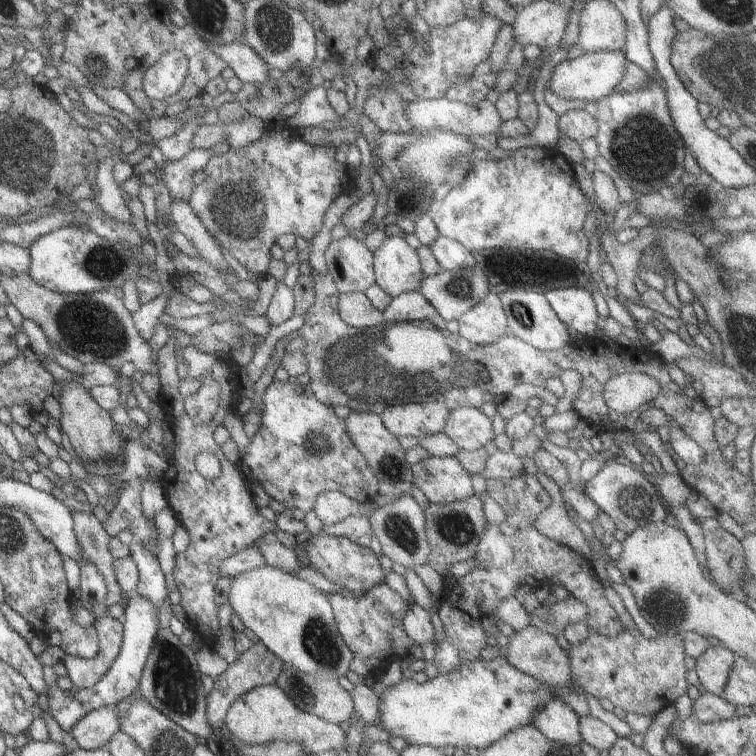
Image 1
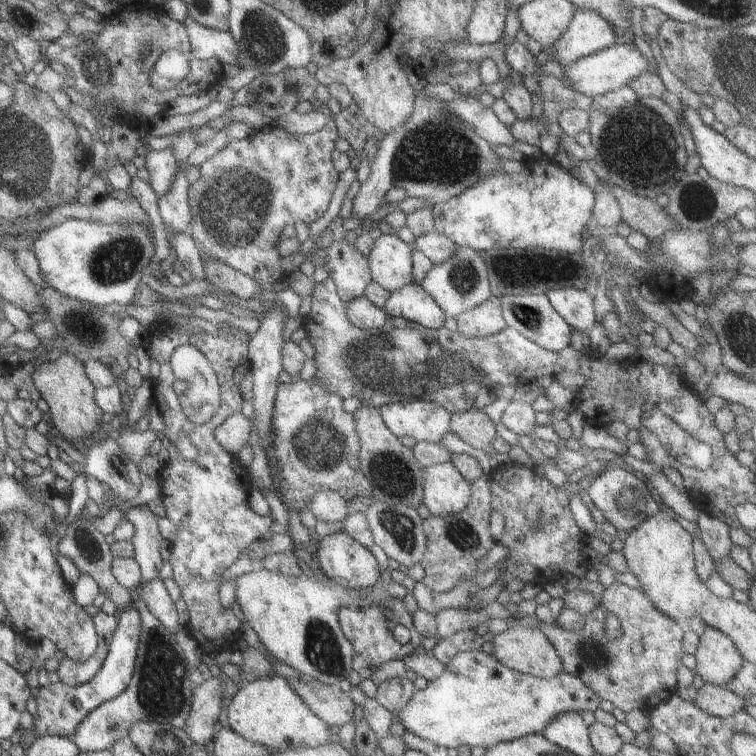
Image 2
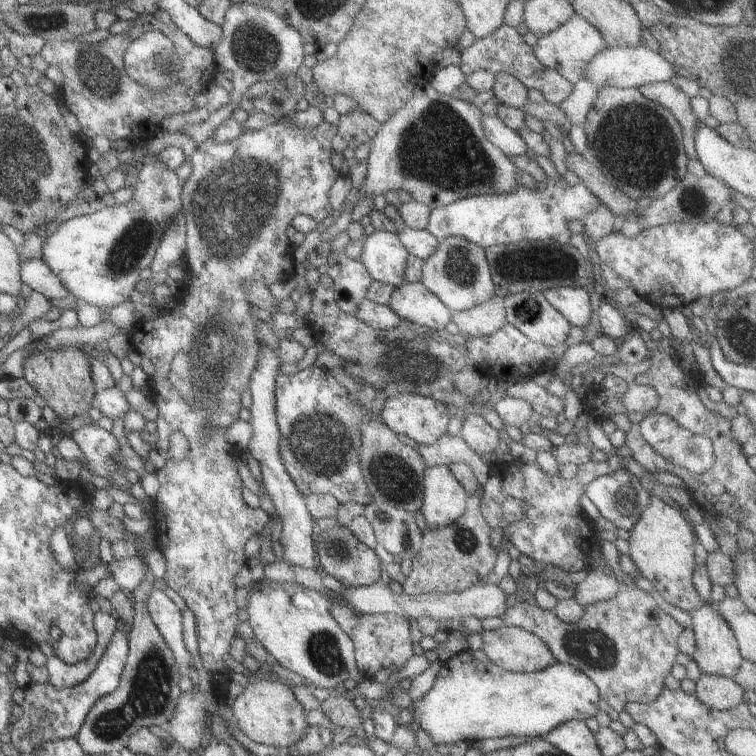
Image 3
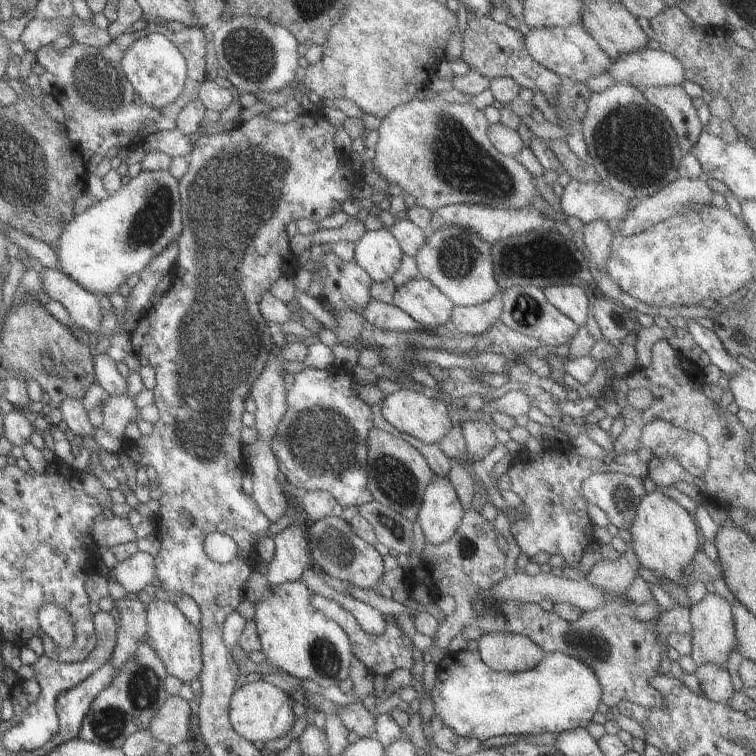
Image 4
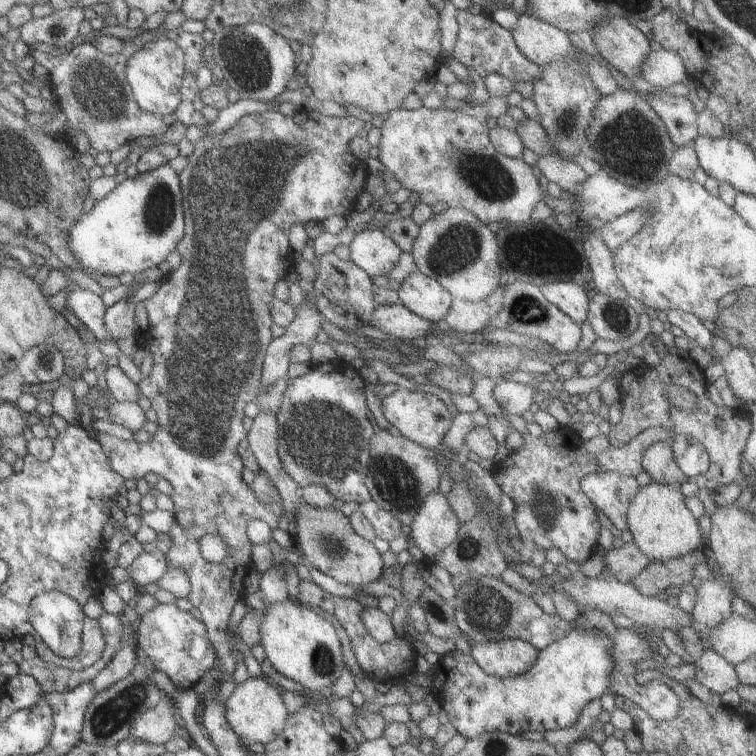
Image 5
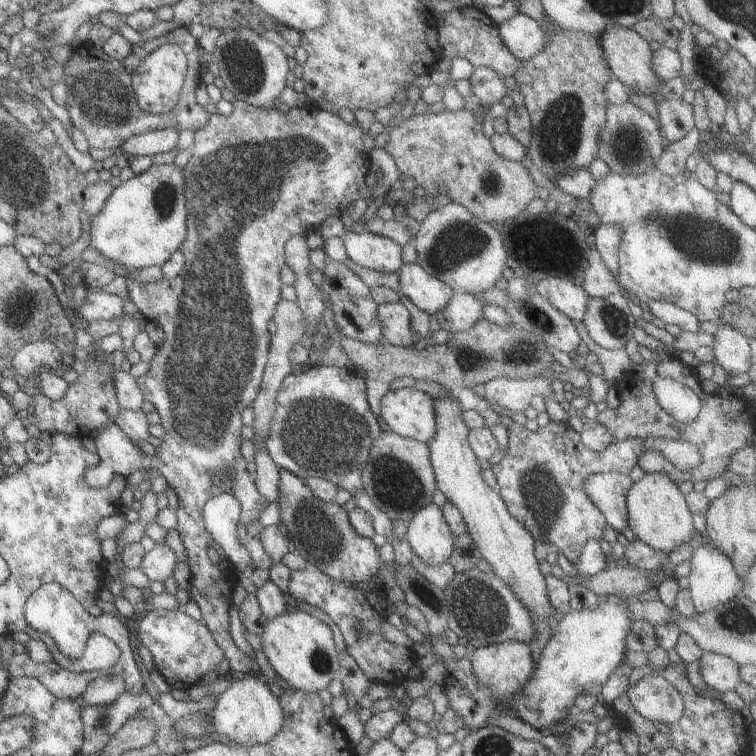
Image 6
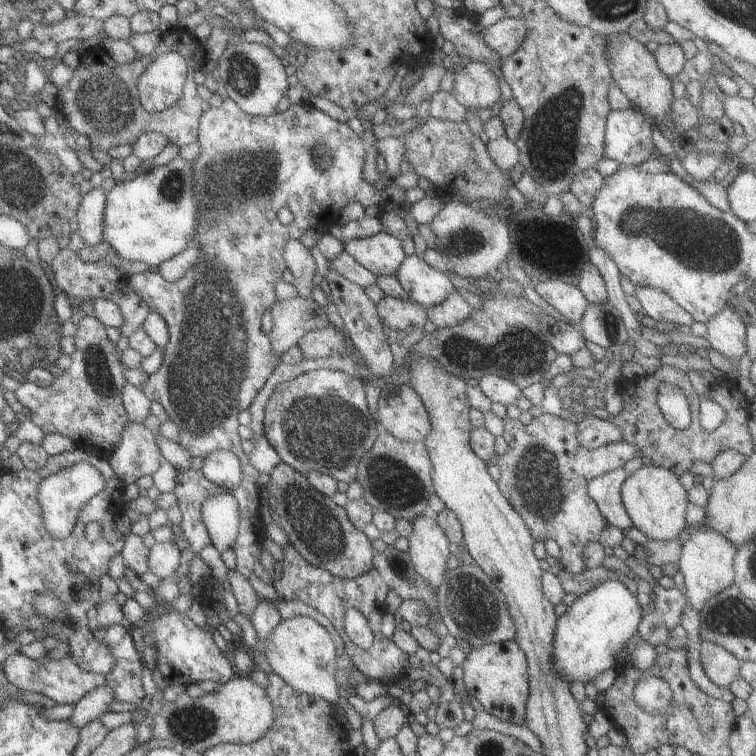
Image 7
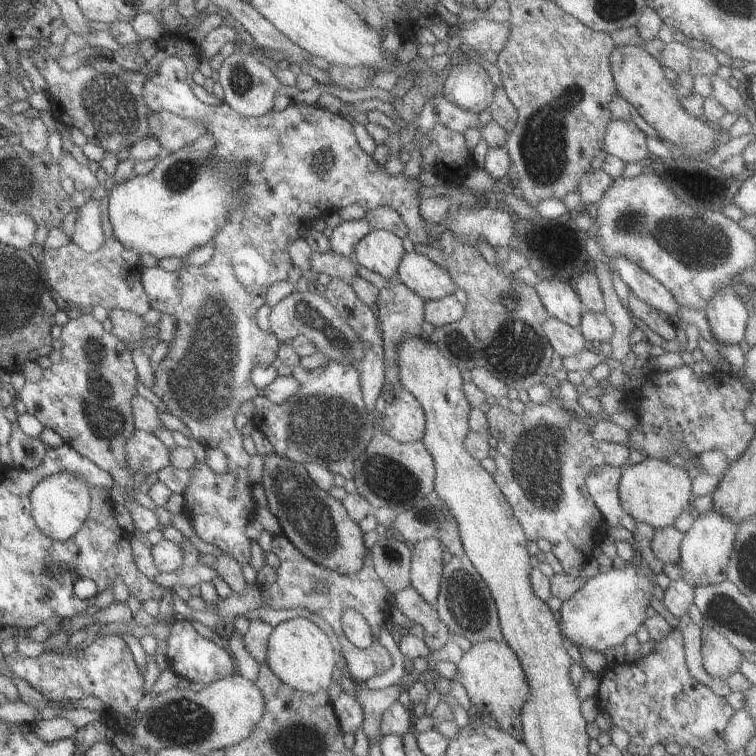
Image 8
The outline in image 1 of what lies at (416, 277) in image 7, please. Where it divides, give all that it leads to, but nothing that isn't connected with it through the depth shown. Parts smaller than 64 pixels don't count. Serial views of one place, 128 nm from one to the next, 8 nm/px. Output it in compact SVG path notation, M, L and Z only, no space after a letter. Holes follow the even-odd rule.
M407 291L391 297L381 311L384 324L428 320L434 327L445 329L446 322L417 291Z

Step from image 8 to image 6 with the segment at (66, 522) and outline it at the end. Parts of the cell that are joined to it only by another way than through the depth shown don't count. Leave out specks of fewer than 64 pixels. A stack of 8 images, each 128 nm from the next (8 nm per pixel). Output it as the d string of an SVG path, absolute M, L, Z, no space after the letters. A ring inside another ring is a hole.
M234 100L231 102L233 106L233 110L231 110L230 114L227 116L221 116L217 113L209 114L209 118L207 118L207 122L202 128L199 128L194 134L193 145L190 148L192 152L192 156L189 158L189 161L185 166L183 166L183 197L185 198L185 209L186 209L186 234L185 238L183 238L183 242L179 244L179 252L183 254L185 258L185 266L183 266L183 271L179 272L177 276L173 279L158 279L156 282L146 282L146 283L139 283L136 279L134 281L130 281L127 284L127 298L131 303L137 307L137 310L145 319L154 321L161 330L163 330L163 340L161 340L161 344L157 347L155 355L151 358L149 364L149 368L147 368L147 372L142 376L139 376L136 379L137 387L139 391L142 393L143 399L145 401L151 402L153 404L153 408L155 412L159 415L161 419L161 426L163 426L163 430L166 430L165 436L161 438L160 446L157 446L155 449L155 454L153 456L148 456L141 453L135 447L130 449L129 442L126 437L121 435L120 430L114 425L109 424L109 426L105 426L103 430L99 430L99 434L96 434L93 439L95 442L95 449L97 449L97 457L99 458L99 464L97 466L89 466L89 468L85 468L83 470L83 474L81 474L81 480L83 480L83 484L85 486L89 486L89 488L101 488L103 486L107 486L107 484L113 478L113 474L121 474L121 476L127 477L131 473L135 472L136 470L142 472L149 472L152 470L153 472L158 473L160 476L163 476L165 482L167 482L168 487L173 489L175 495L177 495L177 508L175 509L175 516L176 516L176 526L175 530L179 533L179 539L183 543L183 548L185 549L185 558L187 558L186 562L189 565L189 571L191 571L190 581L188 583L188 594L189 600L195 602L199 611L201 612L201 623L207 630L209 630L211 637L217 647L222 651L222 655L224 656L225 660L227 660L229 664L230 676L238 676L244 674L251 673L251 666L253 663L253 659L249 658L246 654L241 652L235 644L233 644L232 639L230 638L228 629L229 629L229 620L228 614L230 608L230 595L231 590L237 585L234 570L232 566L227 562L227 558L225 558L225 554L223 554L223 550L219 550L217 546L213 546L219 552L219 564L213 564L209 558L206 556L206 549L210 548L211 540L208 537L207 532L202 524L201 514L201 506L205 502L207 502L207 498L211 498L211 496L215 496L215 494L231 494L234 498L237 498L237 502L239 502L240 507L240 514L237 522L237 542L245 548L247 552L247 556L249 556L249 564L253 566L253 569L269 569L274 562L270 560L270 558L266 555L265 550L263 550L262 545L260 544L257 538L251 538L251 536L247 536L247 526L251 524L251 522L257 522L259 517L259 512L267 506L267 502L265 498L261 498L259 494L257 494L257 490L254 488L254 481L252 480L252 476L249 470L246 469L245 460L243 460L240 454L240 429L241 429L241 420L240 420L240 413L245 409L250 407L251 402L255 399L255 396L260 392L260 383L262 380L262 375L264 372L264 367L267 363L267 354L269 351L269 332L267 331L267 322L272 320L272 313L274 312L274 308L277 305L277 302L280 300L279 294L279 286L280 286L280 278L279 272L281 268L284 266L284 256L283 256L283 246L285 242L291 238L293 235L301 235L305 237L307 234L315 231L321 225L323 220L327 220L327 218L337 218L337 216L341 215L341 212L350 206L355 200L367 200L367 202L372 201L372 191L369 190L364 184L365 176L368 174L368 170L371 168L369 165L368 156L363 151L363 143L362 138L364 135L363 130L359 127L359 124L356 122L343 122L341 118L337 115L330 114L329 112L323 112L323 110L317 110L315 106L308 106L307 104L302 105L301 107L294 107L289 110L289 112L279 112L278 110L261 110L259 108L251 108L251 106L247 106L245 102ZM219 470L223 470L223 472L229 472L231 474L231 478L229 480L219 480L217 476L215 476L215 472L219 472Z

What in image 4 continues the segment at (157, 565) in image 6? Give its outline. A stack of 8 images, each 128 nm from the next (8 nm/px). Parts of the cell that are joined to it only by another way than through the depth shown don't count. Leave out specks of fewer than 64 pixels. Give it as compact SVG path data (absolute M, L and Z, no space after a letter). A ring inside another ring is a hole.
M137 551L116 563L112 570L117 584L120 584L127 594L135 596L155 576L154 556Z

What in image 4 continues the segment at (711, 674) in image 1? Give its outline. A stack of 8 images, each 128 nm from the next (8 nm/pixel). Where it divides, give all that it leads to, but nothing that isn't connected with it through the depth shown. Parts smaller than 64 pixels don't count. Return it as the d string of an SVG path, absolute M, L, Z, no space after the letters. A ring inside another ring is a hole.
M707 592L700 601L691 604L688 609L689 633L692 638L691 650L688 654L690 660L693 660L697 667L710 663L724 668L731 651L736 648L730 604L720 595Z

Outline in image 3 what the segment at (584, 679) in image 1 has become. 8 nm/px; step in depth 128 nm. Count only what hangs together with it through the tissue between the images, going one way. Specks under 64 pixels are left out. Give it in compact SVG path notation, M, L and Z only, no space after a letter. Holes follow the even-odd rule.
M619 583L609 598L584 606L581 618L576 623L560 621L551 610L539 608L530 598L525 602L517 600L511 608L504 610L500 618L505 626L519 627L534 634L547 646L555 661L570 664L582 672L595 684L601 700L608 702L615 712L621 712L628 703L647 704L654 701L664 687L663 678L670 674L670 668L676 663L676 638L684 628L659 609L653 597L643 589Z

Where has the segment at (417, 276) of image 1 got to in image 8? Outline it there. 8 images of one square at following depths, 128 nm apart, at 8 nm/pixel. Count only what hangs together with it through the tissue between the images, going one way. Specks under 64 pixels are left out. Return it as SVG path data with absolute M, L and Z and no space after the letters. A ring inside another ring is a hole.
M371 229L355 243L351 259L364 269L388 279L396 271L404 253L398 236L383 229Z

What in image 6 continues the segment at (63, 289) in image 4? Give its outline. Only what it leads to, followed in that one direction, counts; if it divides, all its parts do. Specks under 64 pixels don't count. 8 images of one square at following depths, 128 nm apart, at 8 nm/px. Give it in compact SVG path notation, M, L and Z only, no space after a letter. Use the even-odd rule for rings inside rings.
M90 287L83 304L75 309L87 322L92 322L118 318L122 315L122 306L123 298Z

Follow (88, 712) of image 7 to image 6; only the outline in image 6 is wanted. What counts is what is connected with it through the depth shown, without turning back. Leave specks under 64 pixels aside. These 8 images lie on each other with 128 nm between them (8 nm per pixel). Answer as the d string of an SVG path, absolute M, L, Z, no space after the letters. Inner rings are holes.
M99 676L81 694L83 707L103 708L111 706L111 702L124 691L121 676Z

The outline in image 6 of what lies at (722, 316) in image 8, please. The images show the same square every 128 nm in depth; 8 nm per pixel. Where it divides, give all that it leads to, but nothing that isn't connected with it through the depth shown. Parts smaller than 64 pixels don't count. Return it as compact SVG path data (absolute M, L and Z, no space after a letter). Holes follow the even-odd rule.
M716 322L717 330L711 335L715 362L725 374L737 376L749 368L750 349L748 339L727 324Z

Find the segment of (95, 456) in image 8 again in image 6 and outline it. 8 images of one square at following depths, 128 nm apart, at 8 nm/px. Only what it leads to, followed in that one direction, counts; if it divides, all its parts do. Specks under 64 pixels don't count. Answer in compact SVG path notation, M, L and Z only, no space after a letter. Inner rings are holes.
M93 320L87 322L85 332L92 338L92 343L87 347L89 356L83 361L85 370L82 374L77 374L76 380L67 384L67 390L61 398L50 400L42 393L29 396L23 392L22 387L11 396L11 407L18 415L25 413L25 408L33 407L35 422L33 423L40 433L47 432L49 436L55 434L69 434L73 438L94 437L103 430L105 426L114 424L115 416L120 411L113 389L113 371L115 368L111 365L108 354L98 350L100 341L110 335L117 333L119 329L119 320Z

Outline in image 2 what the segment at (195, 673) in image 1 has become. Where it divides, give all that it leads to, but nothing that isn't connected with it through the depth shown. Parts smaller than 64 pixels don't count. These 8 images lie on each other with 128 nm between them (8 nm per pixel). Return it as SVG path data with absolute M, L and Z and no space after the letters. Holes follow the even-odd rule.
M132 590L131 606L139 611L140 631L139 644L134 662L134 673L128 687L118 696L99 706L77 725L69 740L79 751L100 751L108 749L113 742L123 738L127 729L138 720L155 719L172 727L182 729L189 714L192 690L196 687L189 679L191 668L187 666L183 650L169 632L146 609L144 602Z

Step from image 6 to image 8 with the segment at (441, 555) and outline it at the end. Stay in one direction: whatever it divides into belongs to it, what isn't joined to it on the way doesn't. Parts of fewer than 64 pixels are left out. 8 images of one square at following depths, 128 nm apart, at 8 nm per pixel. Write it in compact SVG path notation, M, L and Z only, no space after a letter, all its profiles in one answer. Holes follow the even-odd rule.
M435 537L414 543L410 549L410 586L430 605L439 594L442 566L441 543Z

